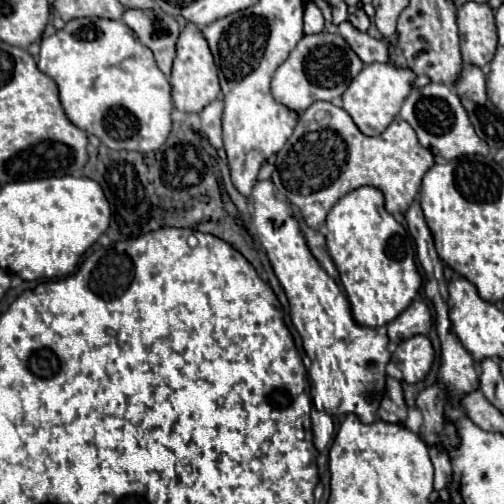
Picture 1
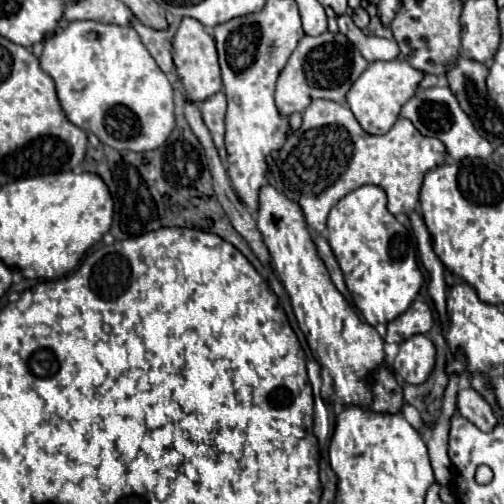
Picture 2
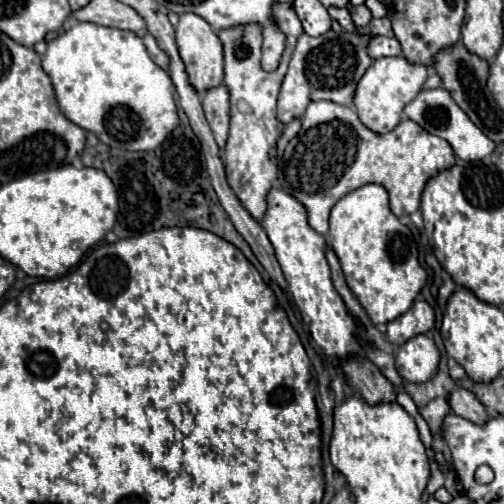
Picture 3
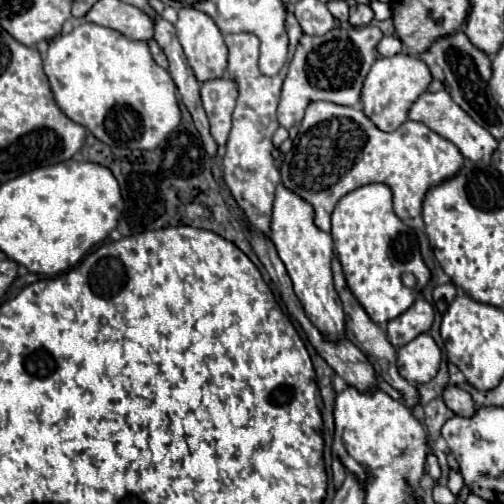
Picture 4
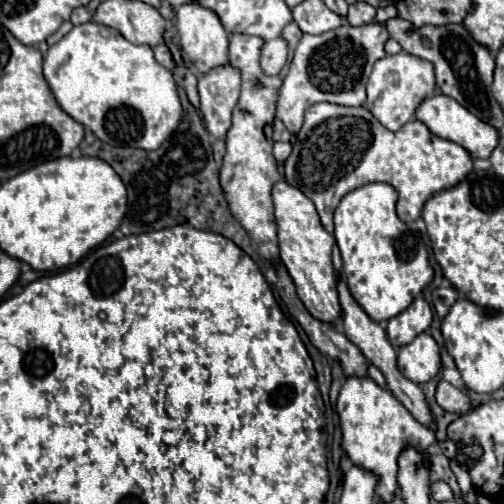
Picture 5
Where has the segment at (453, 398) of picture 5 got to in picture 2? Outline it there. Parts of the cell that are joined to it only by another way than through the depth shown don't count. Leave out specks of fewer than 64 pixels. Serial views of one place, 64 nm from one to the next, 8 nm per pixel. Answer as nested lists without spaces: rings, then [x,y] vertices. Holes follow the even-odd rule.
[[[474,388],[460,390],[456,406],[458,406],[460,416],[468,418],[472,424],[476,424],[484,432],[490,432],[498,424],[490,404]]]

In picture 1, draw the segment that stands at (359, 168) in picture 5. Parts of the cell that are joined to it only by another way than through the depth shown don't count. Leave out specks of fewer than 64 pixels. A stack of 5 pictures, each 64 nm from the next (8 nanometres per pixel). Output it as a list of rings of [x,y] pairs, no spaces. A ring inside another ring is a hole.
[[[314,102],[298,120],[294,134],[288,138],[286,146],[278,152],[276,156],[276,170],[272,174],[272,182],[278,190],[278,194],[282,194],[288,202],[292,202],[294,206],[300,208],[304,222],[318,230],[324,220],[328,210],[348,192],[360,188],[360,186],[374,186],[378,190],[384,192],[386,198],[386,210],[390,214],[394,212],[406,212],[410,208],[410,204],[414,202],[418,190],[420,190],[420,182],[424,172],[434,164],[434,154],[430,148],[424,148],[418,142],[416,132],[412,130],[412,126],[404,120],[394,120],[384,134],[380,136],[364,136],[358,126],[354,124],[352,116],[344,110],[334,106],[332,102]]]

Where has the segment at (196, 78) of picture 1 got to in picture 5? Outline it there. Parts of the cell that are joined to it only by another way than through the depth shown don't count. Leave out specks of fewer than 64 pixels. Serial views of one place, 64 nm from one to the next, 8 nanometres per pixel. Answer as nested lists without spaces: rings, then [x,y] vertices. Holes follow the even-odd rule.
[[[182,4],[176,10],[176,16],[178,16],[176,30],[178,30],[180,46],[200,74],[208,72],[208,68],[214,68],[216,64],[226,64],[228,62],[228,44],[230,44],[228,42],[228,32],[224,30],[216,12],[212,12],[210,8],[200,6],[200,4]]]

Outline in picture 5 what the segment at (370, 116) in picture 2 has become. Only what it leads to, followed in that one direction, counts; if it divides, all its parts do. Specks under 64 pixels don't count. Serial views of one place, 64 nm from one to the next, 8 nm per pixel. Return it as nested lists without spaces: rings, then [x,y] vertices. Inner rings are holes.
[[[400,52],[396,56],[386,56],[374,64],[372,76],[368,80],[368,102],[366,108],[388,128],[400,130],[410,118],[414,118],[416,108],[434,94],[436,78],[434,66],[428,60],[412,56],[408,52]]]

